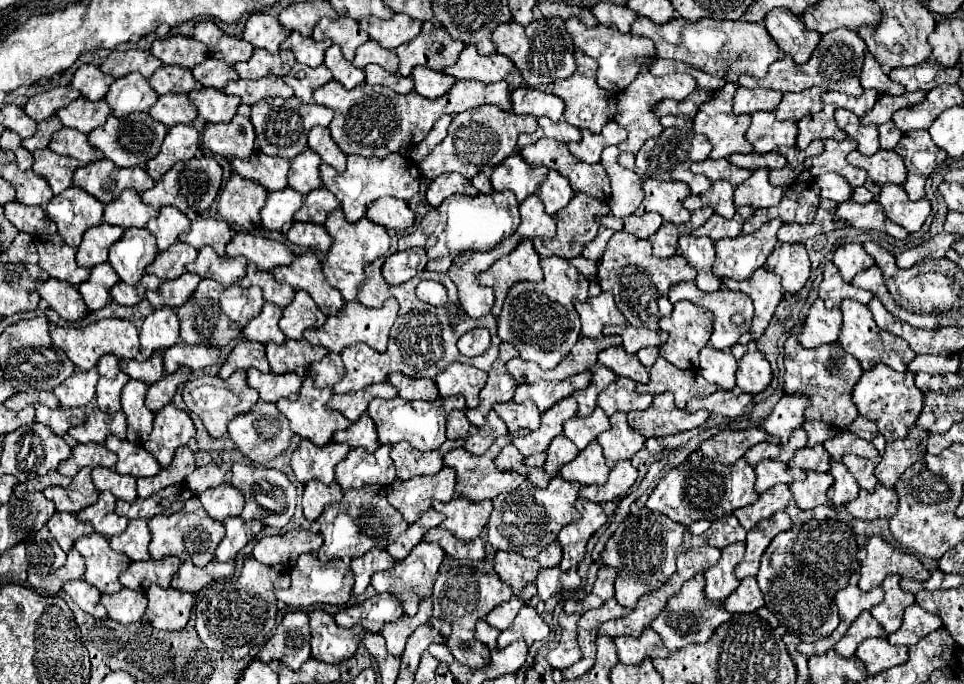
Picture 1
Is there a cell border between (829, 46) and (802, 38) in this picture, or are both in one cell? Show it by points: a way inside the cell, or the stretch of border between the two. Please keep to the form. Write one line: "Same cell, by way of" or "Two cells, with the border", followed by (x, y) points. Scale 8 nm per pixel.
Two cells, with the border (784, 55), (789, 55), (797, 64), (806, 64), (813, 55), (817, 44), (821, 41), (822, 35)

